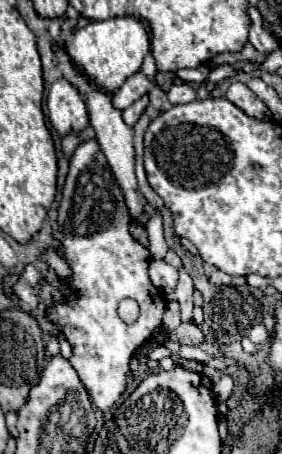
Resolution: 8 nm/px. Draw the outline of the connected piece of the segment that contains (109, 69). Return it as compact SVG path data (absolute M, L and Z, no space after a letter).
M113 17L107 21L89 21L83 29L77 29L73 41L67 43L67 51L73 63L89 75L103 91L117 91L127 77L141 69L145 55L149 53L149 33L139 17Z

